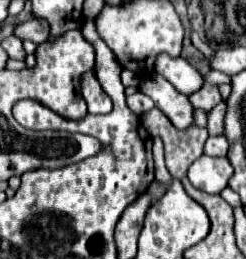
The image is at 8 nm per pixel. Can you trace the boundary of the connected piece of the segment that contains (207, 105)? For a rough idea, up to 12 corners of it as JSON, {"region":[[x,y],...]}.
{"region":[[203,83],[201,91],[189,97],[193,107],[209,113],[219,101],[219,87]]}

